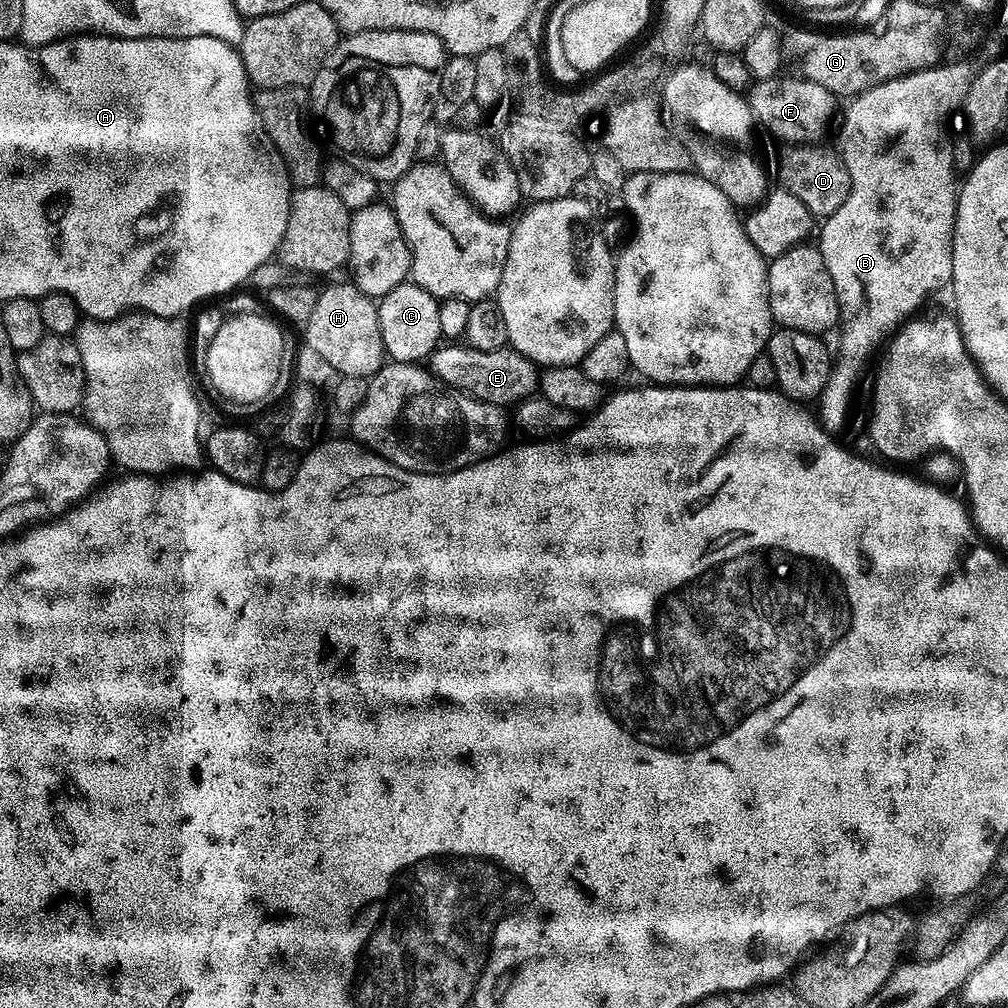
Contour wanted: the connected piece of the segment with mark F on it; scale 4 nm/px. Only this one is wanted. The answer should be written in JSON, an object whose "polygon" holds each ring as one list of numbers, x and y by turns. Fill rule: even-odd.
{"polygon":[[781,74,772,80,762,80,753,83,750,93,747,97,748,105,752,108,752,114,757,125,760,124,773,136,776,140,785,140,783,143,788,146,797,144,814,144,819,145,820,140,828,132,828,127,832,124,832,115,836,112,836,104,838,98,830,90,826,90,826,86,818,86,818,82,810,82,801,78,799,75,787,76]]}

